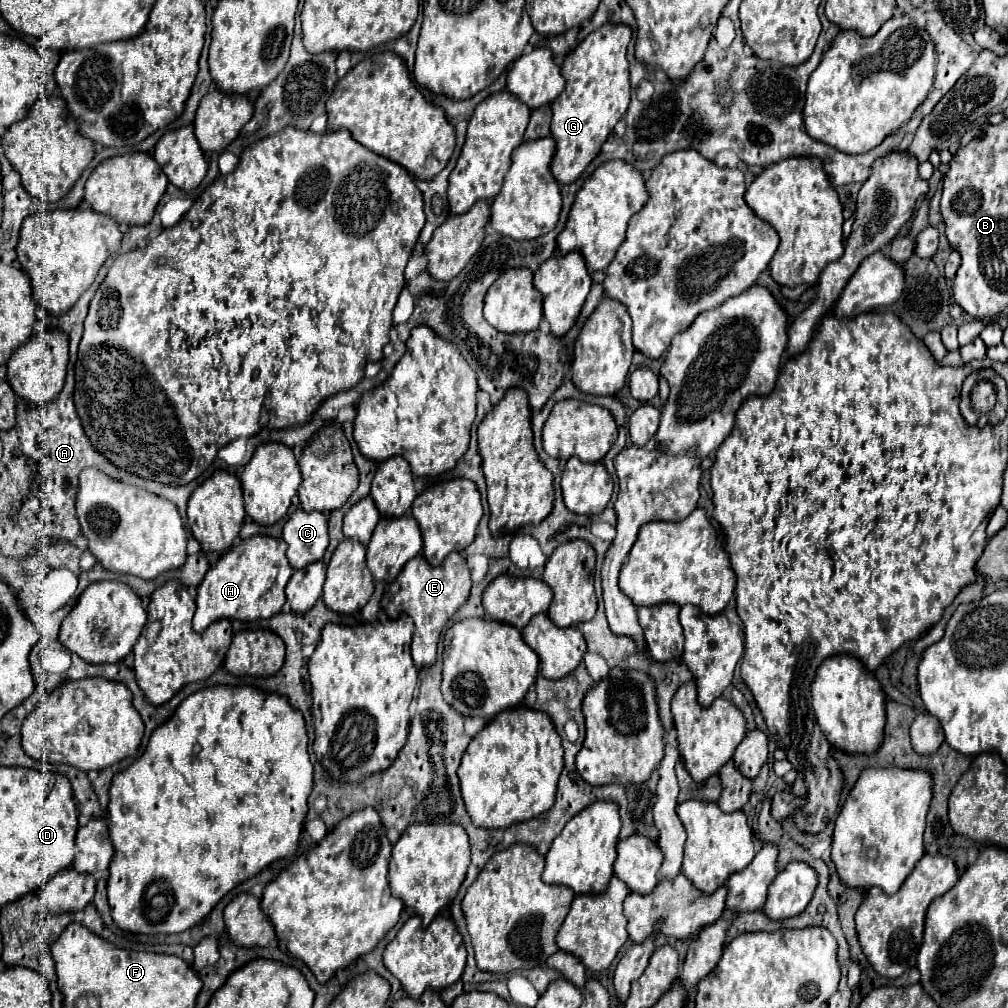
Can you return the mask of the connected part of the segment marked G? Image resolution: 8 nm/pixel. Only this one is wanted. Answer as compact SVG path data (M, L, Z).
M608 24L584 38L562 64L566 88L552 102L550 134L556 142L552 174L562 184L572 184L598 156L608 134L624 116L630 104L630 78L626 50L632 40L632 28L624 24Z

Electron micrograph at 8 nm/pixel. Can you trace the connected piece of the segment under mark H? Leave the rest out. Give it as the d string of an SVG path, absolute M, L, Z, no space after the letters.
M250 536L246 540L236 542L228 552L222 552L218 562L206 572L202 584L198 586L196 594L196 614L194 614L194 630L200 634L204 632L212 622L220 618L228 620L258 620L258 618L270 618L272 614L278 614L286 602L284 588L292 576L292 566L286 560L286 542L276 540L270 536Z

